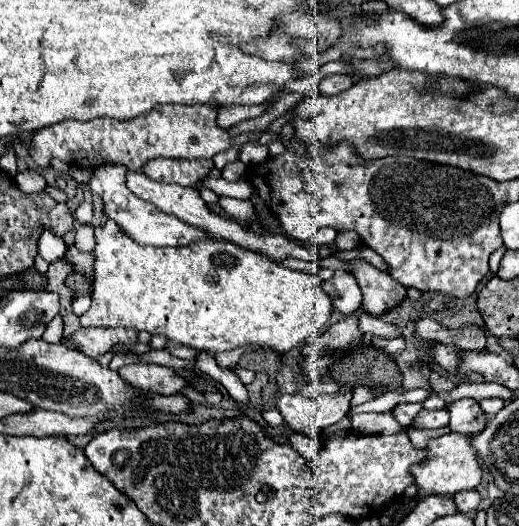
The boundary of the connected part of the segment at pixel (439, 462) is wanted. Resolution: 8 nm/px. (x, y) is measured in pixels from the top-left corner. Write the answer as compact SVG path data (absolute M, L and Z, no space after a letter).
M445 434L439 438L429 440L427 450L429 456L421 462L411 466L411 474L415 476L415 484L419 486L419 498L425 494L447 494L453 496L459 490L473 490L481 482L481 466L477 462L477 452L471 446L471 434Z

